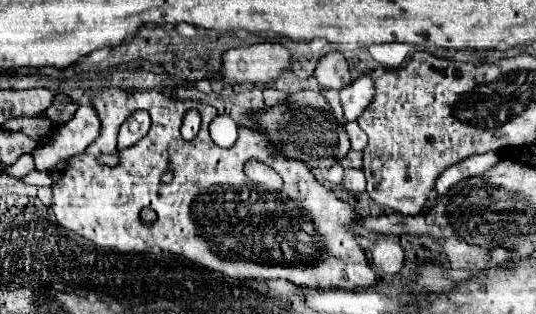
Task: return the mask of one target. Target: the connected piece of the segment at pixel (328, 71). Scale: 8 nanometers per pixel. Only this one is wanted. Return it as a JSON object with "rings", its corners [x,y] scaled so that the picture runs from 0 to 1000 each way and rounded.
{"rings":[[[616,166],[612,178],[604,178],[586,229],[597,280],[623,280],[634,287],[642,274],[649,274],[657,261],[653,248],[653,223],[649,204],[642,191],[642,178],[634,166]]]}

